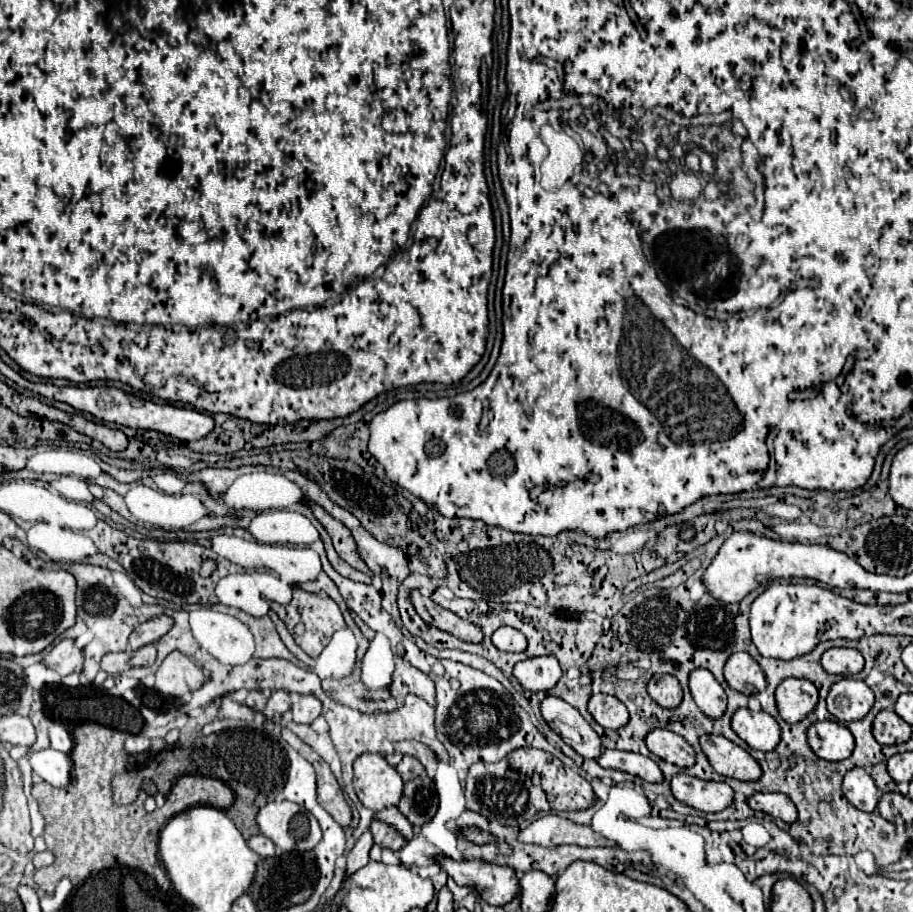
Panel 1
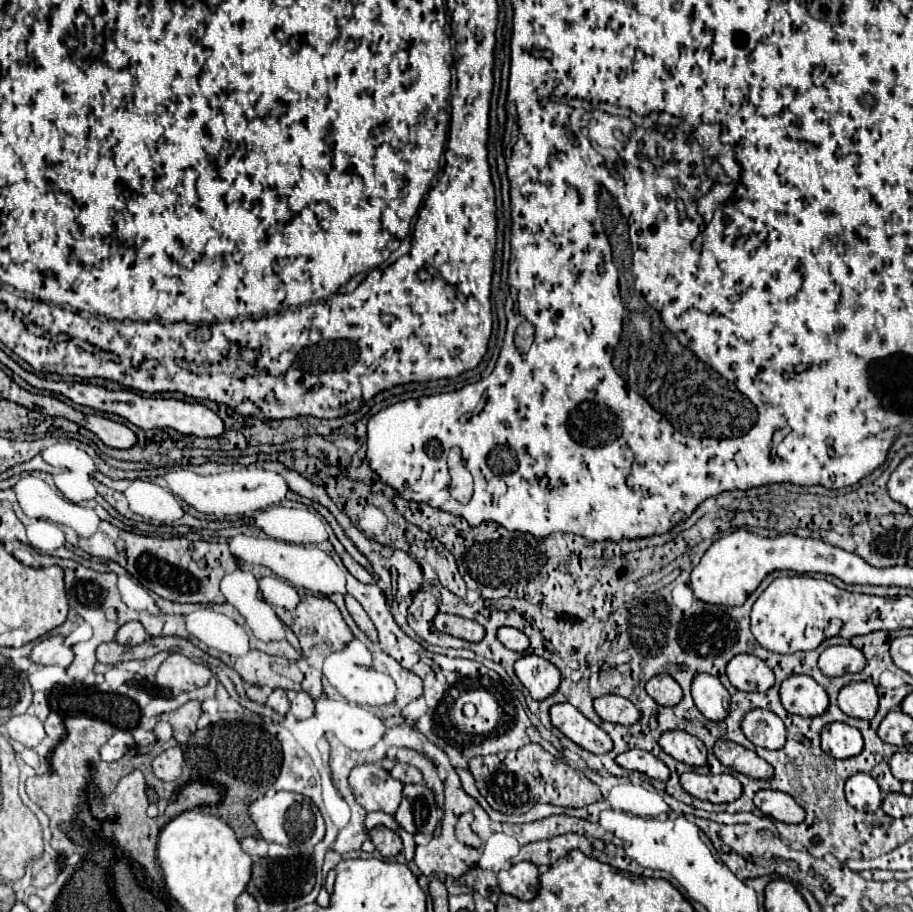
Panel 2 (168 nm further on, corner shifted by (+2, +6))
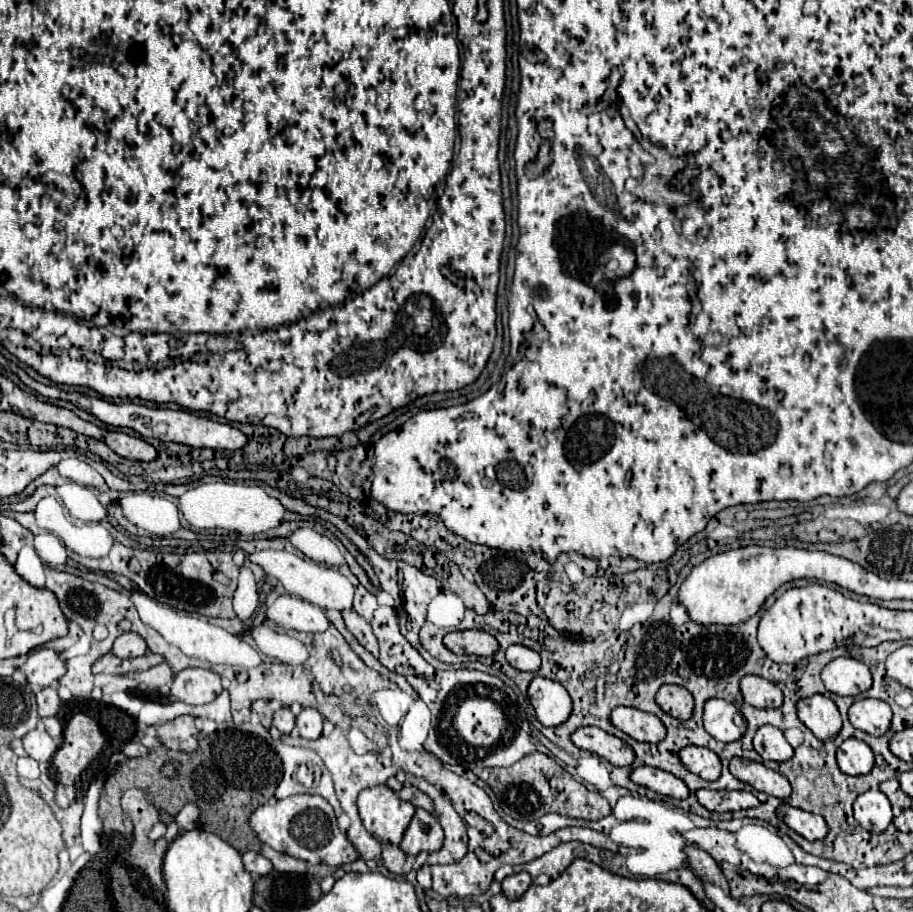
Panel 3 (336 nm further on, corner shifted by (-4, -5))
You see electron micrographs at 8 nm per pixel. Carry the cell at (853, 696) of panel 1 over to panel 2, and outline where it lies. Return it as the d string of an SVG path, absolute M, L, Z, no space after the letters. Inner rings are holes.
M867 681L849 683L839 691L837 703L839 703L839 709L849 717L873 719L879 705L877 689L873 683L867 683Z

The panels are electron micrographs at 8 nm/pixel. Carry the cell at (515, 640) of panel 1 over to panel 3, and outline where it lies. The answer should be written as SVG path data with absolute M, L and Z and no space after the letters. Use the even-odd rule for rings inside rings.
M509 646L507 648L507 662L521 672L537 672L541 666L541 658L535 650L527 648L527 646Z

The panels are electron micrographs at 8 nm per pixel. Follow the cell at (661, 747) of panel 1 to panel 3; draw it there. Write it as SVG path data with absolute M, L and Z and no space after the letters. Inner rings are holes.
M687 746L681 750L681 762L687 770L701 776L703 780L717 780L721 776L721 760L709 748Z

